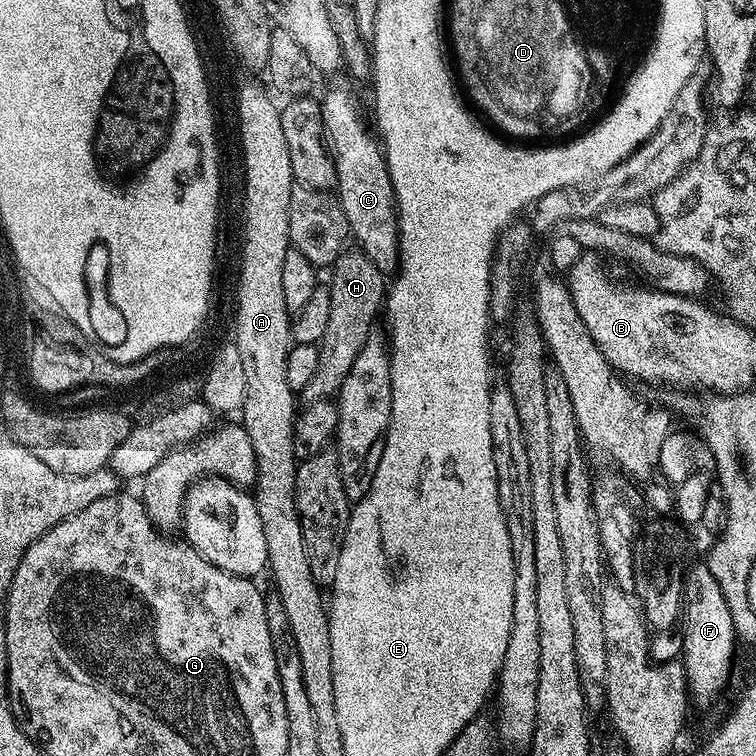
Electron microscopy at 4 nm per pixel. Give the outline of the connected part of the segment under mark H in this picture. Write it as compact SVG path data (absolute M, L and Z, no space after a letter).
M359 250L341 252L335 264L331 265L331 272L332 284L327 285L330 298L330 322L326 325L326 334L319 345L318 367L314 369L314 378L310 378L306 386L300 390L300 398L305 405L329 400L339 393L342 382L346 382L346 374L350 374L350 370L354 366L354 358L358 358L362 346L366 346L366 342L370 338L372 319L375 318L376 312L378 316L386 299L385 273L380 272L378 266L374 266L374 262L370 262L370 258L364 256L363 252Z

